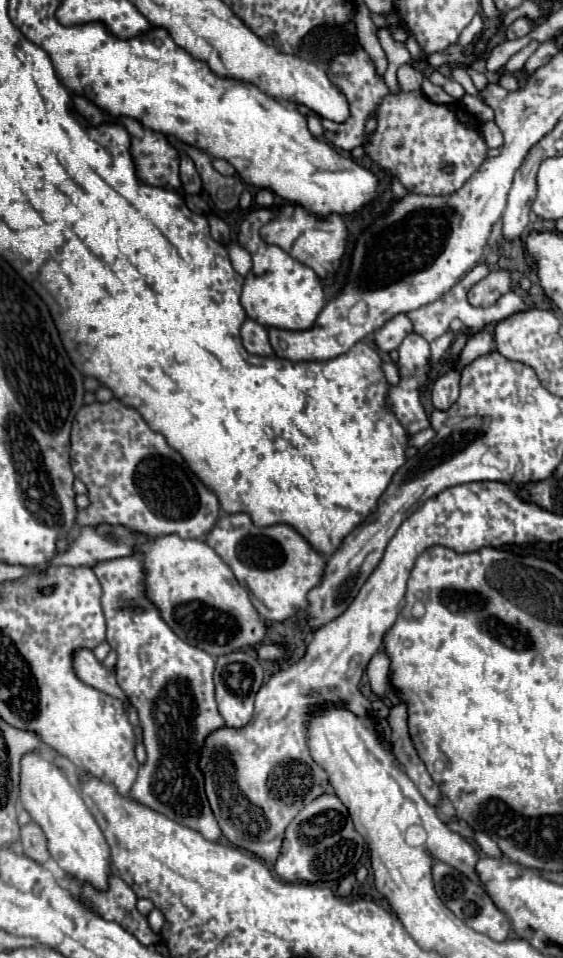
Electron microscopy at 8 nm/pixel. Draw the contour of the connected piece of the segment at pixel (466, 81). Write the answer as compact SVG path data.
M455 67L453 71L451 71L451 77L455 79L455 81L459 81L463 87L465 87L465 91L469 93L469 95L473 95L473 97L479 97L481 99L481 95L479 95L479 91L475 89L475 85L473 85L473 81L471 81L471 77L463 71L463 69L459 69L459 67Z

